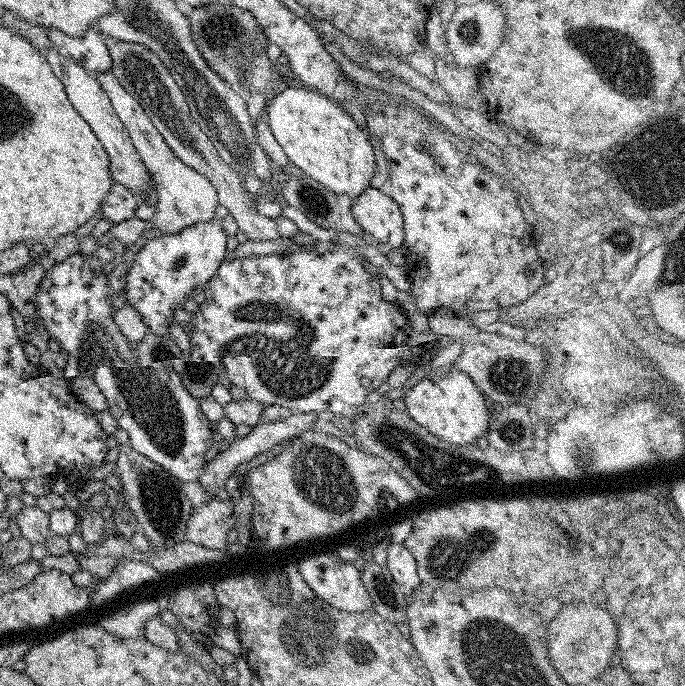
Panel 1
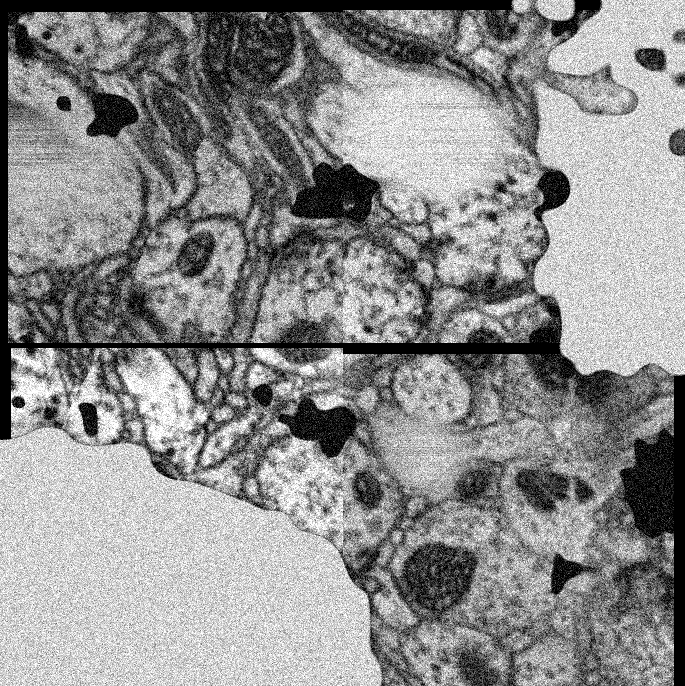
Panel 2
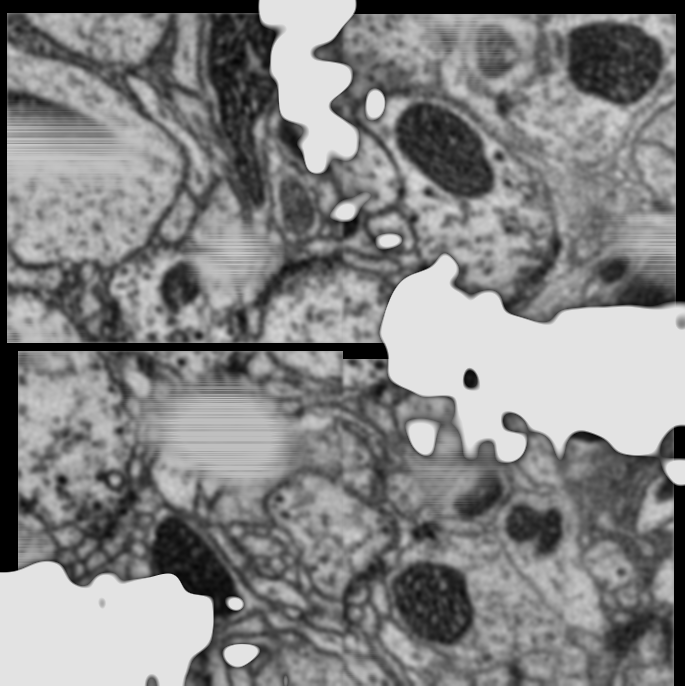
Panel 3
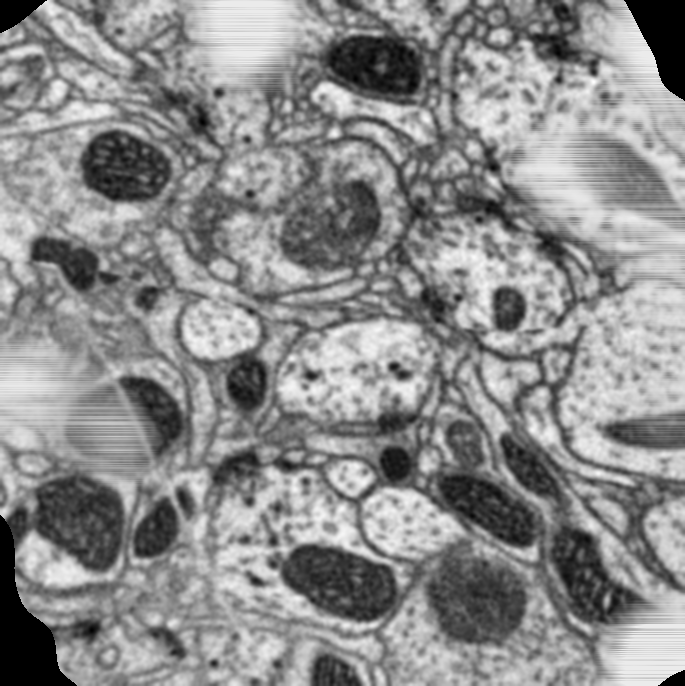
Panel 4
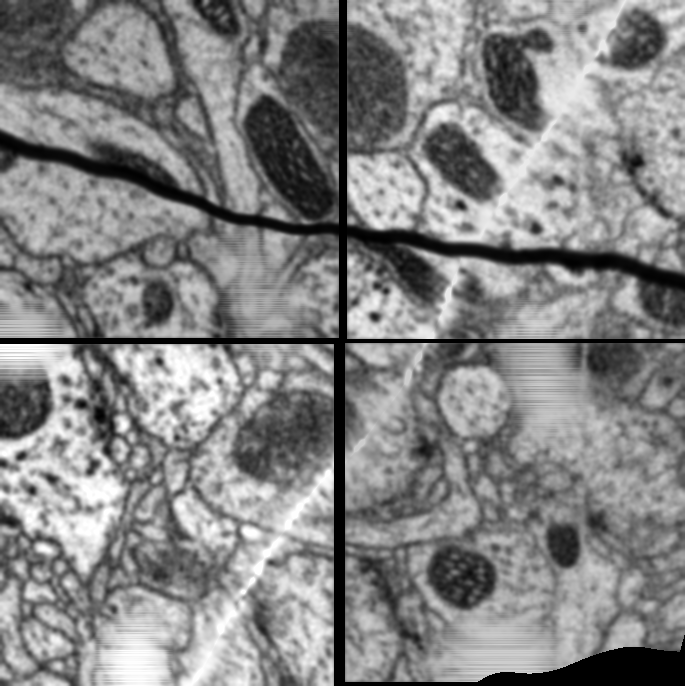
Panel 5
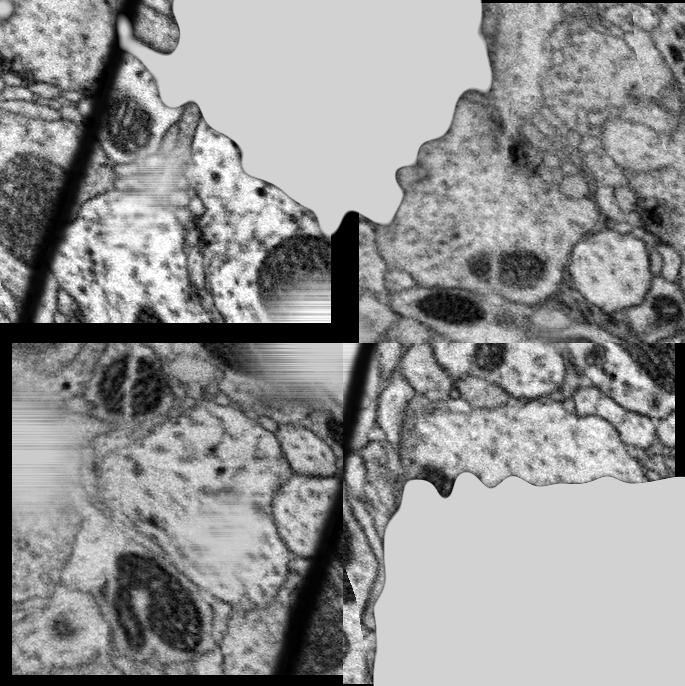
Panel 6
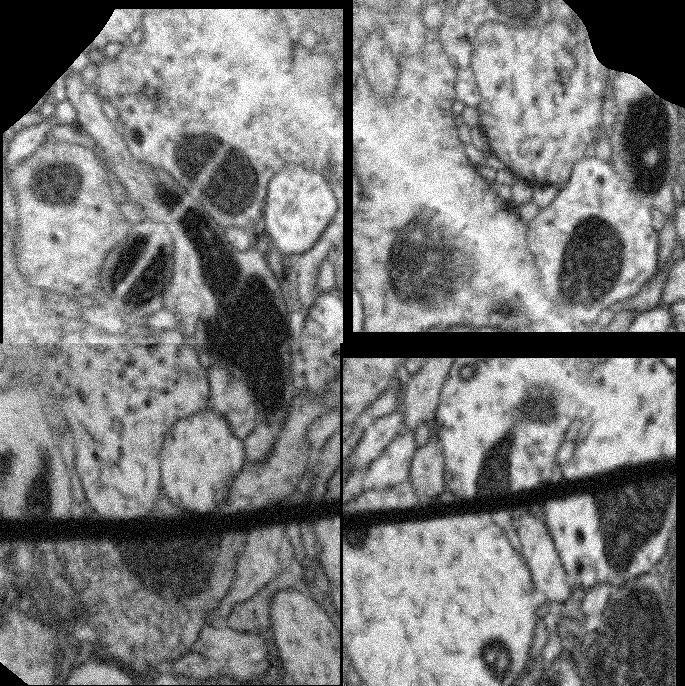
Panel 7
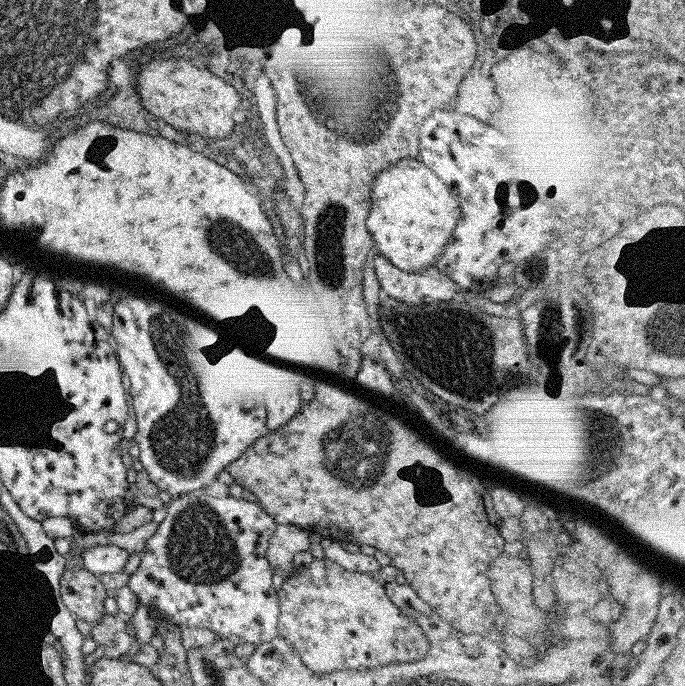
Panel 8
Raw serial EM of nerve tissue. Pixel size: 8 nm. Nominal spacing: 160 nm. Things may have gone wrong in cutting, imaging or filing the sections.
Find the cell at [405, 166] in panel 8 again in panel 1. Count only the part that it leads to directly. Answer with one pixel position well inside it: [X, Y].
[315, 133]

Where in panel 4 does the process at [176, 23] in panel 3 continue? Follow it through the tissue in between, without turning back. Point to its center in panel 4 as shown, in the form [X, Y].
[609, 510]

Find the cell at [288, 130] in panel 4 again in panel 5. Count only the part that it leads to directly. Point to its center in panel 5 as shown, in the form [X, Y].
[459, 513]

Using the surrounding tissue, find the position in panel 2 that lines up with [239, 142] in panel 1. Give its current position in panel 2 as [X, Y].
[267, 126]

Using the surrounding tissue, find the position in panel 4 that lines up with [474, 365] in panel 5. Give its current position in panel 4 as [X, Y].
[224, 356]

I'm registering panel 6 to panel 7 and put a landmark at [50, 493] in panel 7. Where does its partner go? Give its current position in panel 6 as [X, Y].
[181, 606]

